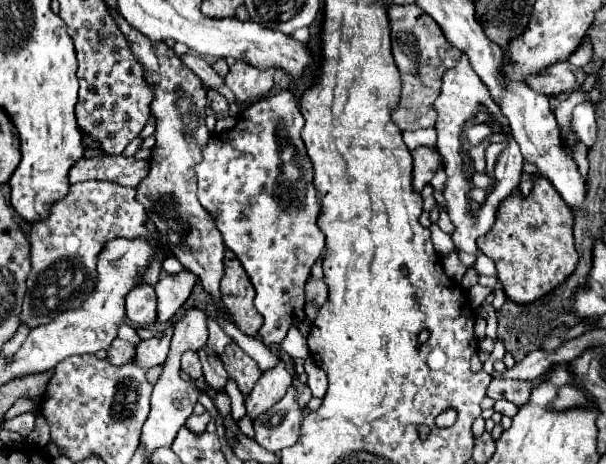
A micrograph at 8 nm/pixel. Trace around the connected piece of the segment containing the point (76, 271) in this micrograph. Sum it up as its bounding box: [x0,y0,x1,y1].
[18,181,156,329]

